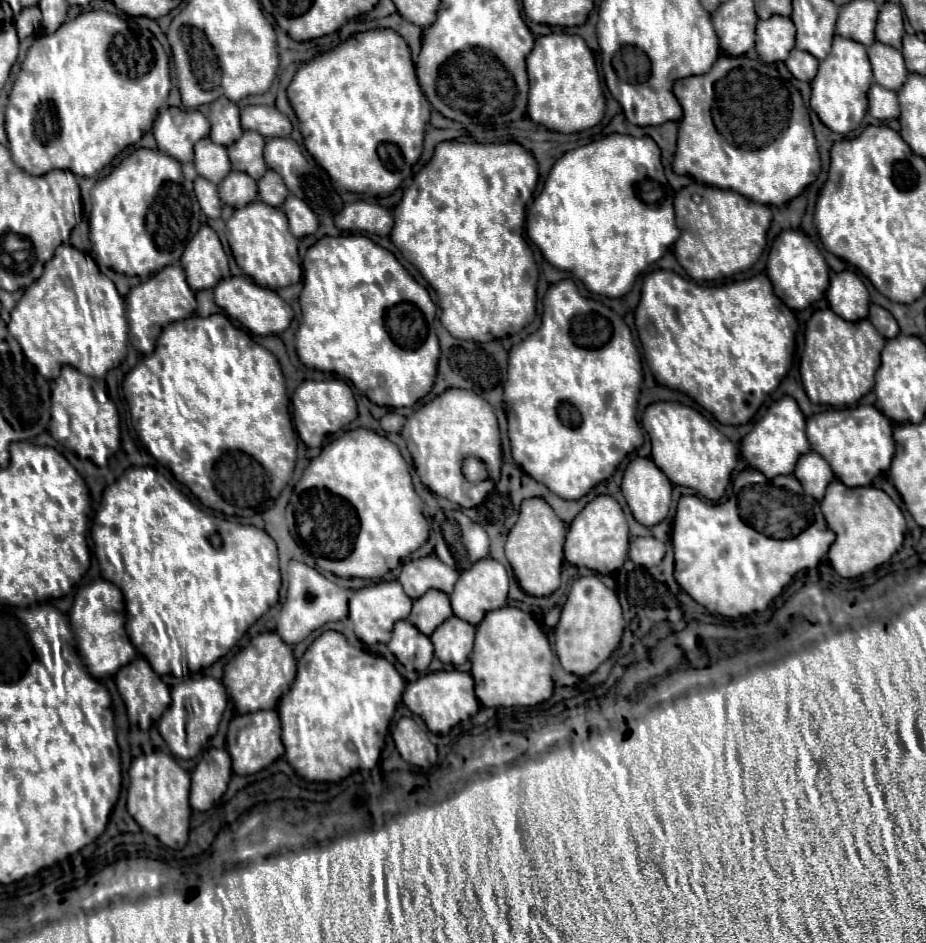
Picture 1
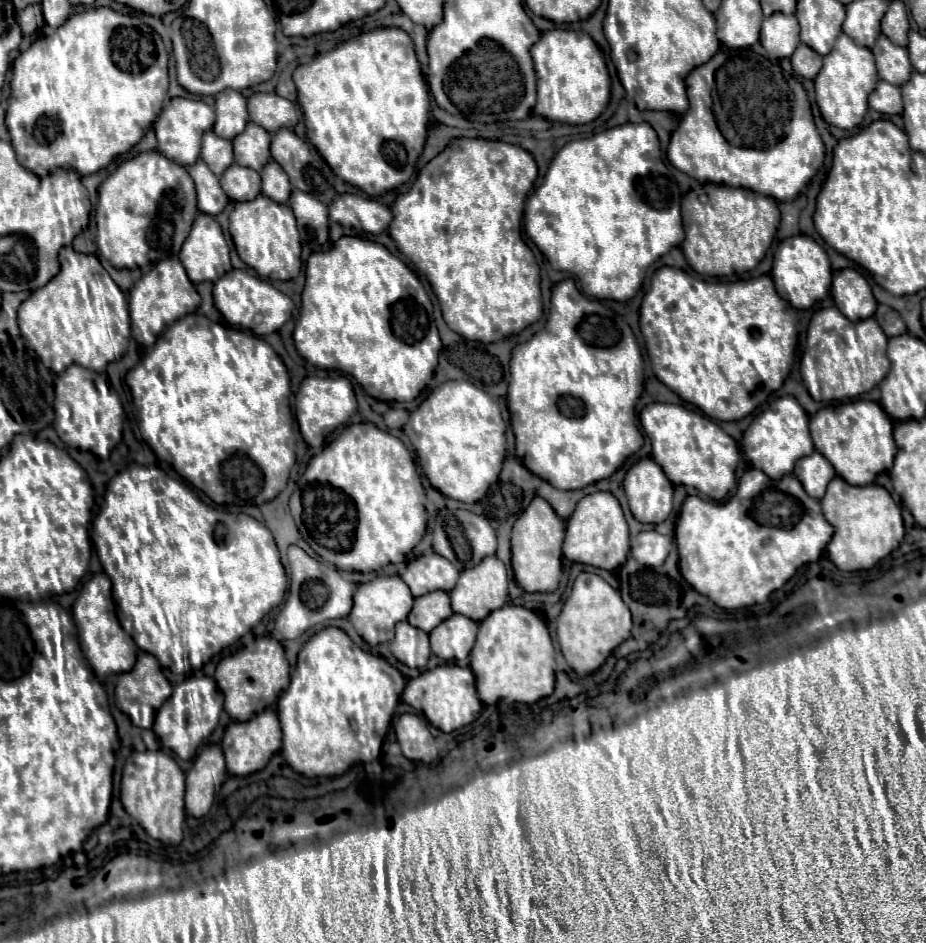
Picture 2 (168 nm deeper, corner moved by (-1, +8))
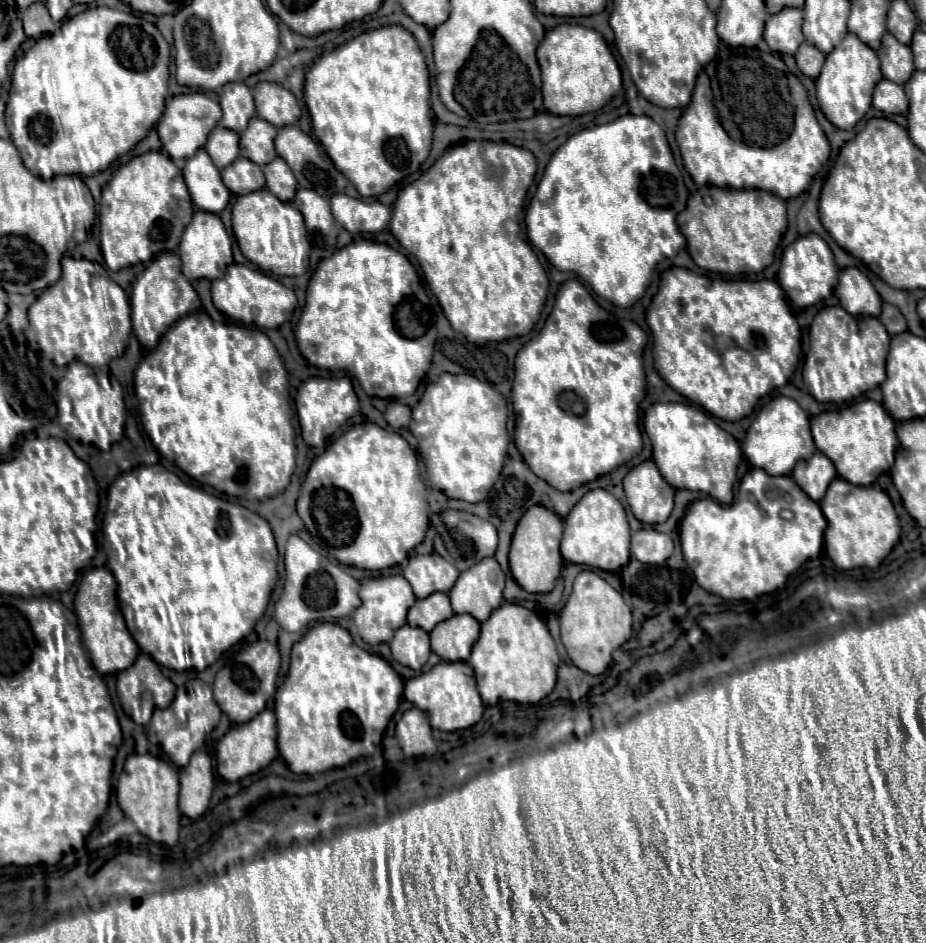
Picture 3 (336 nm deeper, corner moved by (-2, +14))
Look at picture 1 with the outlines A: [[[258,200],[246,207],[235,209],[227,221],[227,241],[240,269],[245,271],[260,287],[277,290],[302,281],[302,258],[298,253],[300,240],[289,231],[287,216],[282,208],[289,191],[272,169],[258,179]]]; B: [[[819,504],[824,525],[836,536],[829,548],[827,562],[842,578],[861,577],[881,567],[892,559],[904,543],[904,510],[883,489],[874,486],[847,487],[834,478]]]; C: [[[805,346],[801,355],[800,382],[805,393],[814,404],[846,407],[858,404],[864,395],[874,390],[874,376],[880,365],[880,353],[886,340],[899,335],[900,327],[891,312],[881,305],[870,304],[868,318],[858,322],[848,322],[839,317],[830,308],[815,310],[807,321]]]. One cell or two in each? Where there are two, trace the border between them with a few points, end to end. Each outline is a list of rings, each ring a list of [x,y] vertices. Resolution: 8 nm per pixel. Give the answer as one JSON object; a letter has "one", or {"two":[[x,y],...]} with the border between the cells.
{"A":{"two":[[258,200],[260,199],[272,206],[281,207]]},"B":"one","C":{"two":[[868,318],[875,329],[886,339]]}}

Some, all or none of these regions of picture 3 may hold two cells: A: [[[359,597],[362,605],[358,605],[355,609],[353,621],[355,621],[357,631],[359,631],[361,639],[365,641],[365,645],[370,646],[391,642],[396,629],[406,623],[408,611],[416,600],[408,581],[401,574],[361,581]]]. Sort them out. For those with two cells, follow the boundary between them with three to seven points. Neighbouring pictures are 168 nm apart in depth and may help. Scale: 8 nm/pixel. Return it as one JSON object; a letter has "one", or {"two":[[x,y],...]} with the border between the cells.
{"A":"one"}

